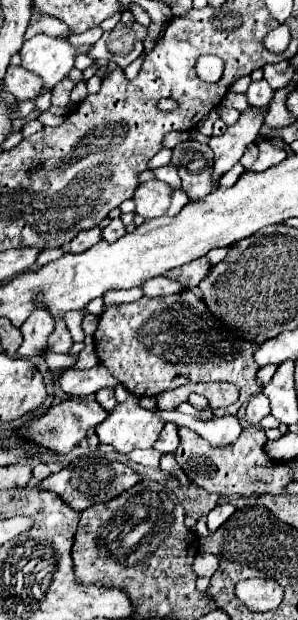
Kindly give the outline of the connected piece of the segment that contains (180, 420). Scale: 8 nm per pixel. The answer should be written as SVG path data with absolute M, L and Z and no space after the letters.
M157 409L155 415L164 421L174 421L176 425L186 425L192 431L196 431L200 437L204 437L212 447L224 447L228 443L234 443L234 439L242 433L242 425L236 417L214 417L212 421L200 421L192 415L184 415L178 411L162 411Z

